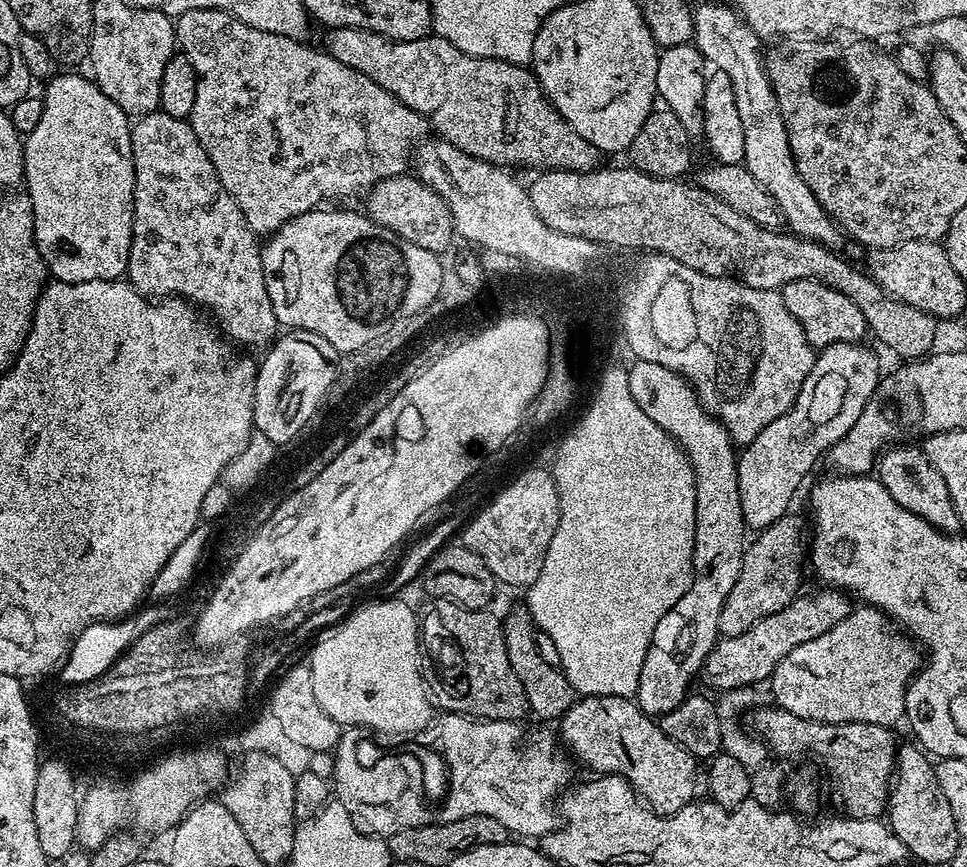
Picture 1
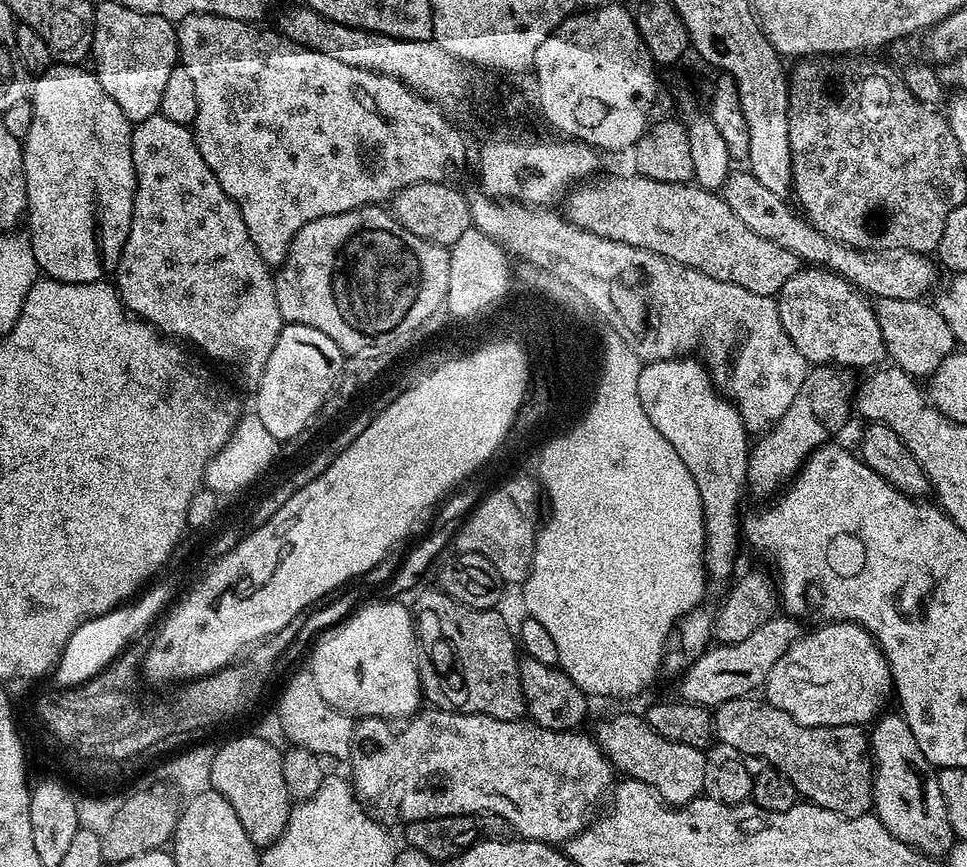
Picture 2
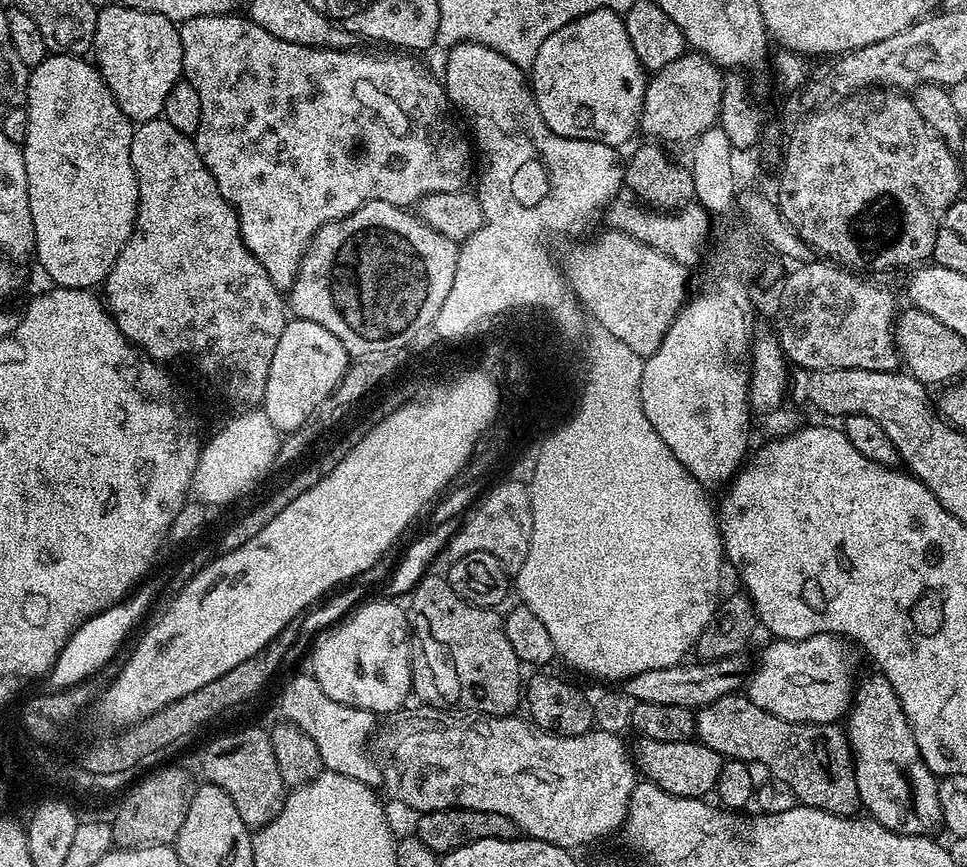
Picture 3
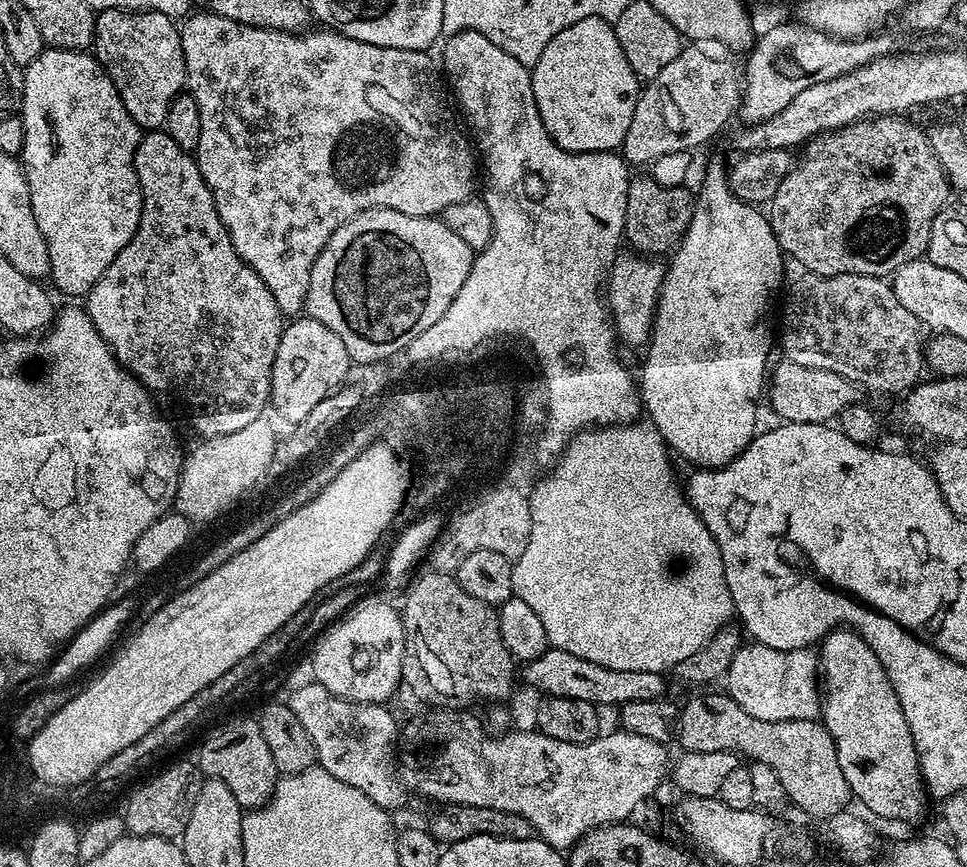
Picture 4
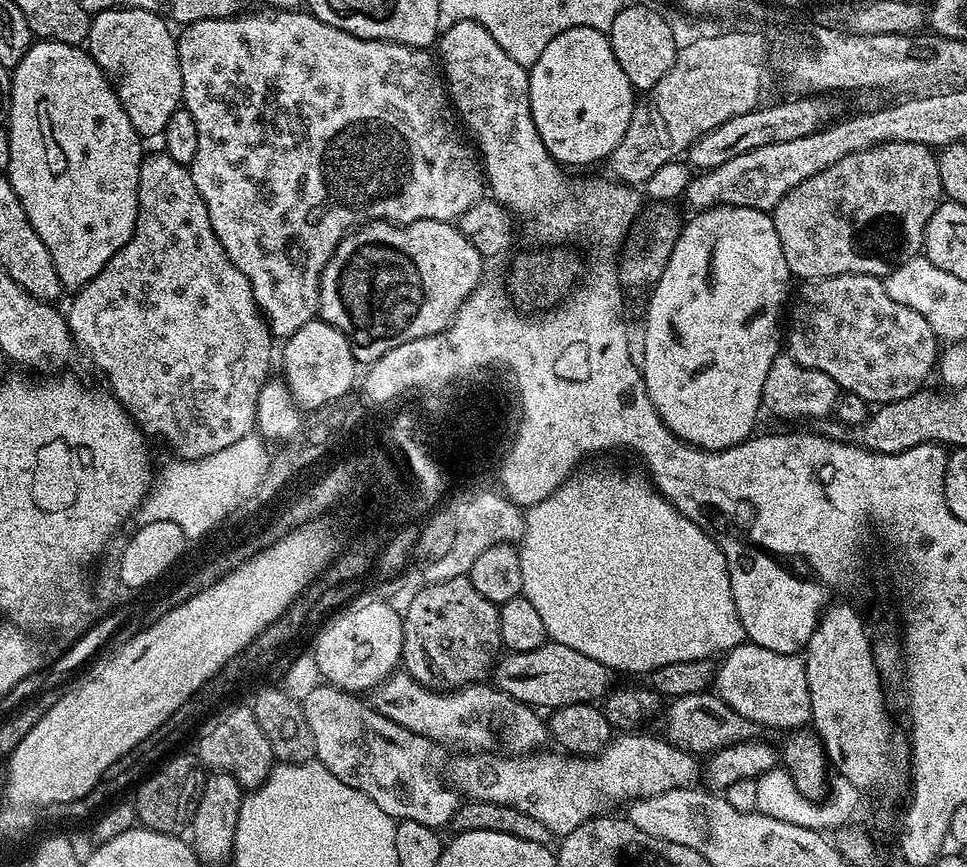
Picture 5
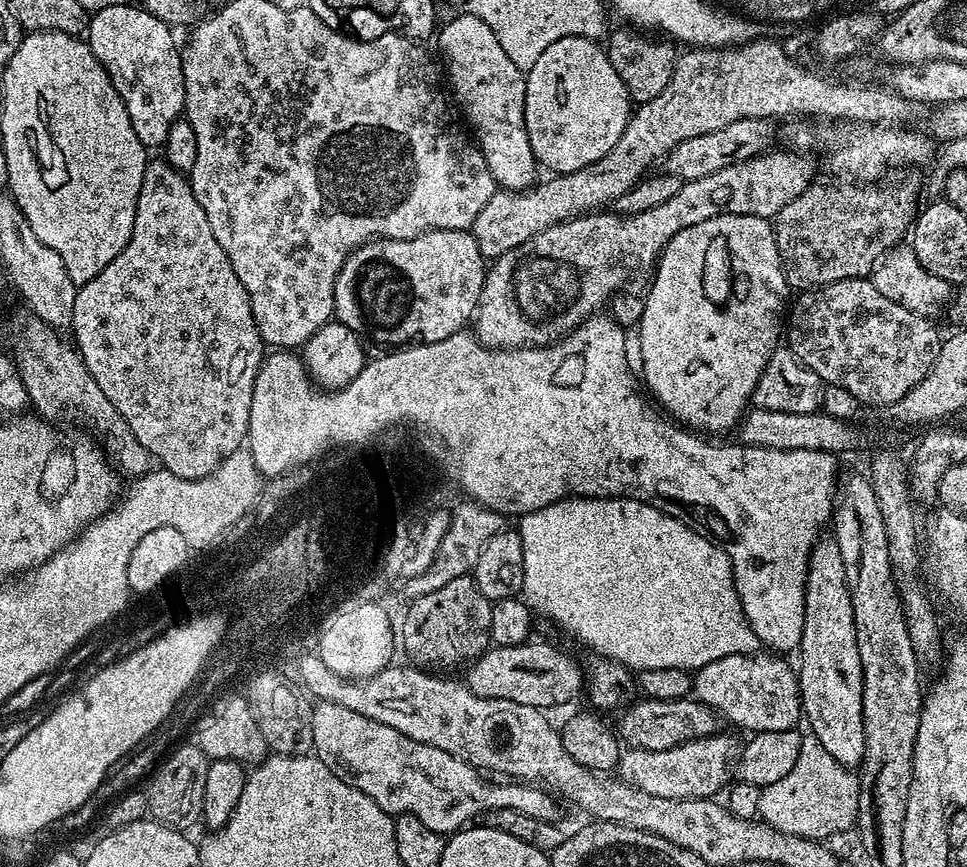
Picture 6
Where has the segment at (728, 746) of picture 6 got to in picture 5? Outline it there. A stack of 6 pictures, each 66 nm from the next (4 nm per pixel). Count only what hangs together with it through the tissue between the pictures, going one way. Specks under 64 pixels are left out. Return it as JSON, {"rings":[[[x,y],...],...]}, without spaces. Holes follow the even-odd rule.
{"rings":[[[620,734],[608,743],[599,756],[573,756],[565,755],[563,751],[548,752],[549,750],[537,750],[531,754],[512,756],[512,762],[498,764],[490,776],[478,778],[475,799],[482,802],[494,802],[514,806],[530,818],[538,818],[542,826],[546,826],[552,832],[553,837],[563,838],[569,836],[578,826],[582,826],[588,820],[601,815],[605,810],[612,810],[615,804],[623,805],[625,802],[641,800],[662,794],[666,790],[675,788],[687,788],[697,779],[697,757],[691,752],[684,752],[669,744],[667,739],[656,736],[636,736],[637,734]]]}

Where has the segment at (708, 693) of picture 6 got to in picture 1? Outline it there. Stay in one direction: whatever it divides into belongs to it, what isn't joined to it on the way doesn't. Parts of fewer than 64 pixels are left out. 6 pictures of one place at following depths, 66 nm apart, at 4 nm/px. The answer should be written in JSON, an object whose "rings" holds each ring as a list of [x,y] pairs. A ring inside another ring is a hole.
{"rings":[[[856,606],[838,626],[826,630],[826,634],[818,634],[818,638],[810,638],[810,642],[802,642],[802,646],[790,650],[790,654],[778,662],[770,677],[772,699],[779,707],[790,710],[790,714],[817,720],[820,724],[870,722],[892,726],[896,719],[904,716],[906,690],[921,664],[917,645],[903,631],[897,630],[879,608]]]}

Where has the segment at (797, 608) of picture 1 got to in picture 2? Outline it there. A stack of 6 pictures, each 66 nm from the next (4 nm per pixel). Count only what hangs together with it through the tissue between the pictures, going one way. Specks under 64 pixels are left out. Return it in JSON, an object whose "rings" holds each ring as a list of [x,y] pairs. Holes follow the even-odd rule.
{"rings":[[[774,614],[766,622],[762,622],[762,626],[758,626],[758,630],[754,630],[754,634],[750,634],[750,638],[742,638],[742,642],[733,644],[717,643],[715,646],[709,647],[690,667],[684,669],[679,677],[679,680],[681,679],[679,699],[686,703],[700,704],[703,708],[715,710],[719,704],[725,704],[739,696],[752,696],[755,688],[756,691],[763,689],[764,681],[767,680],[770,670],[774,670],[778,658],[782,658],[782,654],[786,654],[786,650],[790,650],[790,646],[800,639],[802,635],[800,628],[802,628],[801,621],[787,614]]]}

